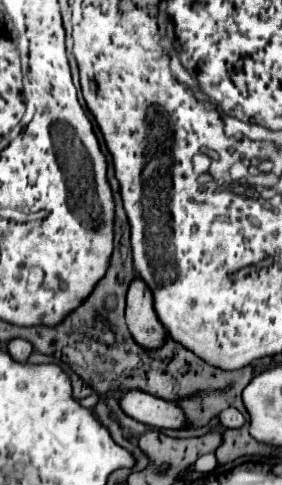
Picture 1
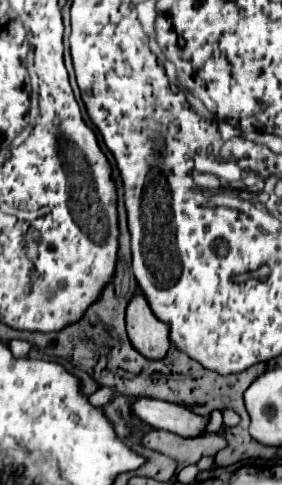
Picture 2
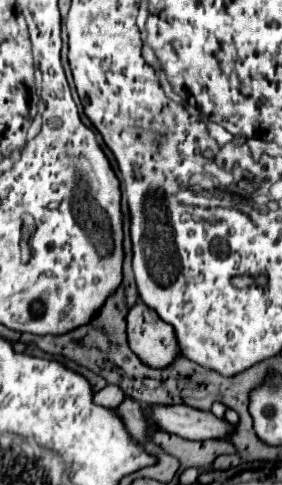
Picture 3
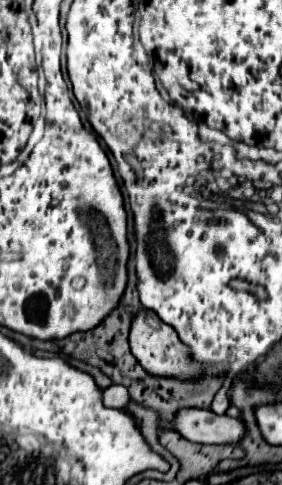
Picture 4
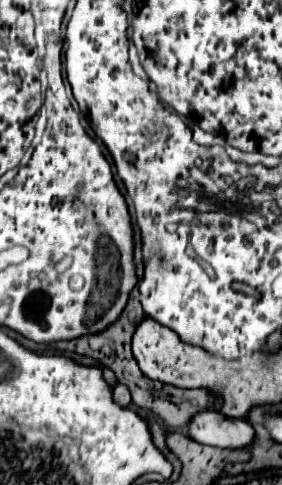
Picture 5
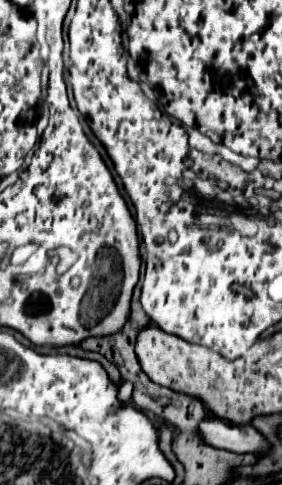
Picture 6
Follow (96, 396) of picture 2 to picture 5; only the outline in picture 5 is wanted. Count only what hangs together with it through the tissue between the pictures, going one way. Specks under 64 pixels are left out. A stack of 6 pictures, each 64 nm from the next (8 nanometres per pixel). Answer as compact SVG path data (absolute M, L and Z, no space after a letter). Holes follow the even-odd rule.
M126 386L114 388L114 390L112 390L112 398L116 400L116 404L118 404L118 406L124 406L124 408L126 408L126 406L130 406L130 402L132 402L132 400L130 400L130 392L128 392L128 388L126 388Z

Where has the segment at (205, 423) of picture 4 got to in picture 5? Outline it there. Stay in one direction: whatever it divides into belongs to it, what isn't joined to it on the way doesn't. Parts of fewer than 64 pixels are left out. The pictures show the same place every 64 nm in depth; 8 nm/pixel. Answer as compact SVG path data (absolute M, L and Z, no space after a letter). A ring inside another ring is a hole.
M216 410L198 412L186 430L192 440L218 448L244 448L254 436L252 426L244 418L228 418Z

